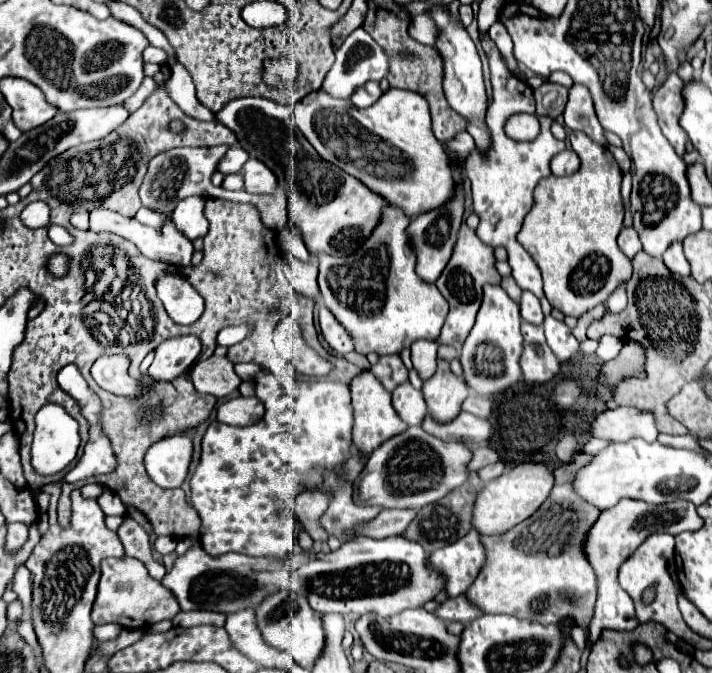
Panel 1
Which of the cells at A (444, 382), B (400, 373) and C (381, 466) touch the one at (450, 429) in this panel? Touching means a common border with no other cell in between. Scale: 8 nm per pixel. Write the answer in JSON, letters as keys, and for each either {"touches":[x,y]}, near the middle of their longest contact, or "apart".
{"A":{"touches":[443,423]},"B":"apart","C":{"touches":[442,439]}}

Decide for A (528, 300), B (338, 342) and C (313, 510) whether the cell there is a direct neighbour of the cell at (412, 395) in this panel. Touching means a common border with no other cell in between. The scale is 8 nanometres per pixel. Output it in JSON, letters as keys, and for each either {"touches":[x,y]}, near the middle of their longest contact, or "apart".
{"A":"apart","B":"apart","C":"apart"}

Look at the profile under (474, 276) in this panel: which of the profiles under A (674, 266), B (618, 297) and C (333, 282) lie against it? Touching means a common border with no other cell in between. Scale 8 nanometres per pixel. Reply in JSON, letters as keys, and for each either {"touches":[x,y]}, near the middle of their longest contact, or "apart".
{"A":"apart","B":"apart","C":{"touches":[448,308]}}

